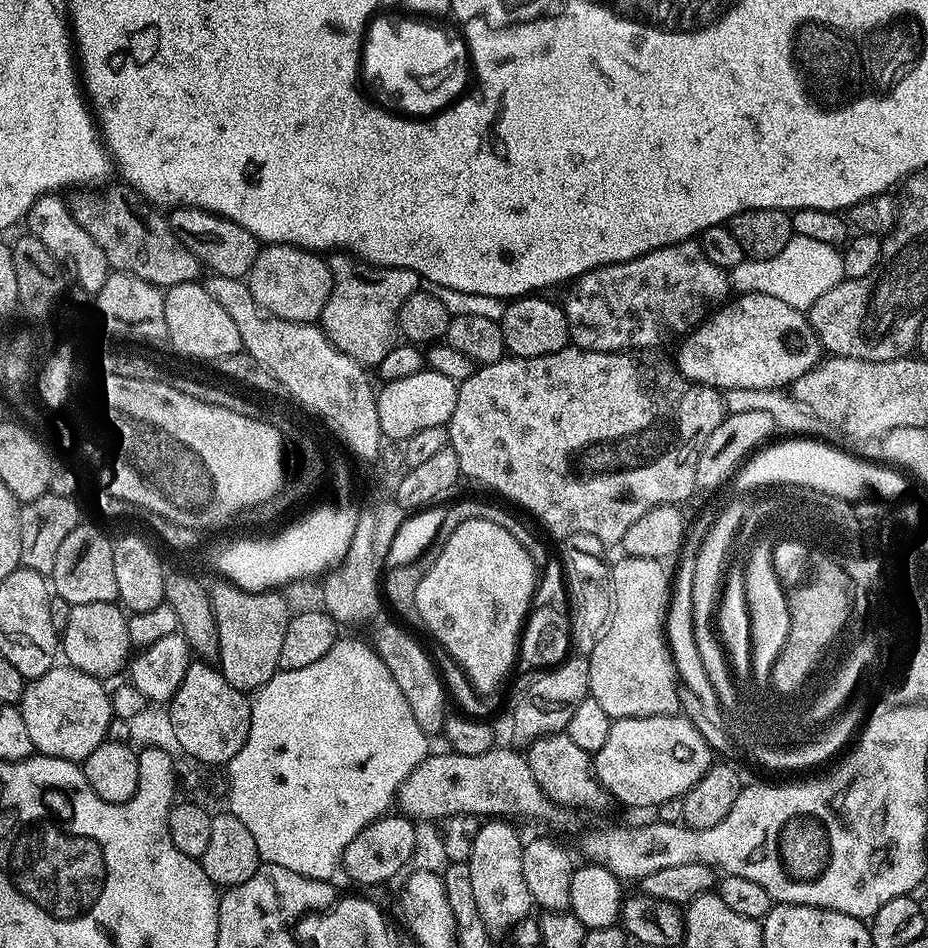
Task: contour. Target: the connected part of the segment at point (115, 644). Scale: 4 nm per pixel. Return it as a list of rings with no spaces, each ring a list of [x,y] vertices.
[[[86,602],[72,605],[70,622],[62,633],[62,656],[68,659],[65,660],[67,667],[82,670],[104,682],[107,676],[116,676],[123,668],[125,671],[129,667],[133,652],[128,616],[119,603]]]

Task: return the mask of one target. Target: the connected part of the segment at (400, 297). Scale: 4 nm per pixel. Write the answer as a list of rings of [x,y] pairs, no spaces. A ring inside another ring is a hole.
[[[332,254],[327,261],[332,272],[332,289],[319,319],[323,332],[332,341],[333,347],[346,353],[349,358],[363,366],[379,366],[382,358],[386,358],[397,343],[400,311],[406,300],[421,287],[422,278],[414,270],[377,268],[375,264],[361,262],[351,254]]]

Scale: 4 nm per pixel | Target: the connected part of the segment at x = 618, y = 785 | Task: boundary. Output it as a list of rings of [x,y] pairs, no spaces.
[[[684,714],[613,720],[606,746],[594,753],[594,771],[600,784],[613,801],[621,800],[632,808],[652,808],[667,800],[679,801],[713,763],[713,750],[699,727],[692,725]]]

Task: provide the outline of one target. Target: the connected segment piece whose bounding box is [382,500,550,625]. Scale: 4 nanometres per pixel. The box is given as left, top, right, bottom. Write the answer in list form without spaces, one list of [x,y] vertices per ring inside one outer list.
[[[460,500],[456,505],[446,507],[446,518],[443,519],[442,526],[438,527],[432,544],[417,560],[408,565],[402,565],[400,568],[388,568],[383,573],[383,599],[386,601],[387,607],[389,604],[405,620],[405,622],[403,621],[405,625],[412,623],[415,625],[420,619],[416,603],[418,602],[418,585],[422,582],[422,578],[426,578],[426,574],[430,574],[430,566],[434,566],[434,562],[438,562],[438,556],[442,554],[446,542],[450,542],[450,534],[454,534],[454,530],[458,530],[458,526],[462,526],[462,522],[470,522],[471,520],[494,522],[494,526],[502,526],[513,538],[518,538],[522,550],[526,550],[530,554],[530,558],[536,563],[537,569],[543,570],[547,566],[550,553],[544,549],[543,542],[518,517],[511,516],[506,509],[499,508],[496,504],[483,504],[480,500]]]

